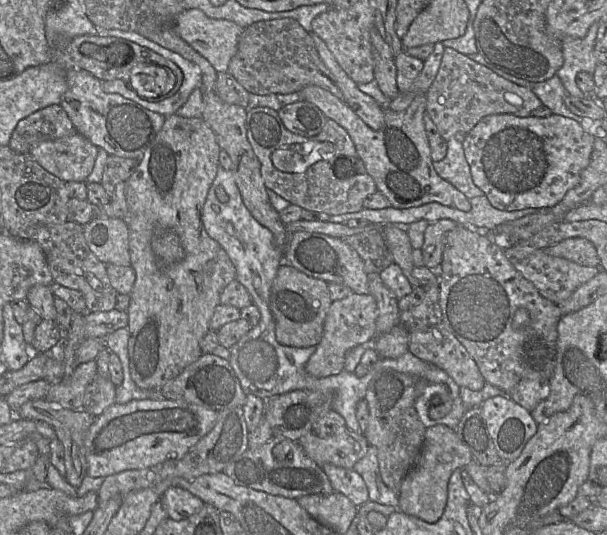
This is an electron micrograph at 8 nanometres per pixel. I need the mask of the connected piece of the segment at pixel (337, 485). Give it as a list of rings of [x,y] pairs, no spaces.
[[[324,464],[321,468],[334,491],[346,496],[355,506],[361,506],[369,500],[367,486],[357,472],[332,464]]]

